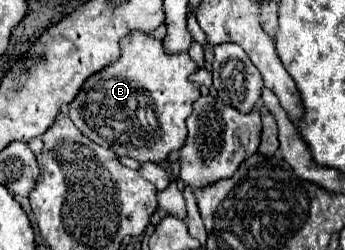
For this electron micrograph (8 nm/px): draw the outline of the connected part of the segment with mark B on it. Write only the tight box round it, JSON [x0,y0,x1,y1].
[69,32,201,164]

